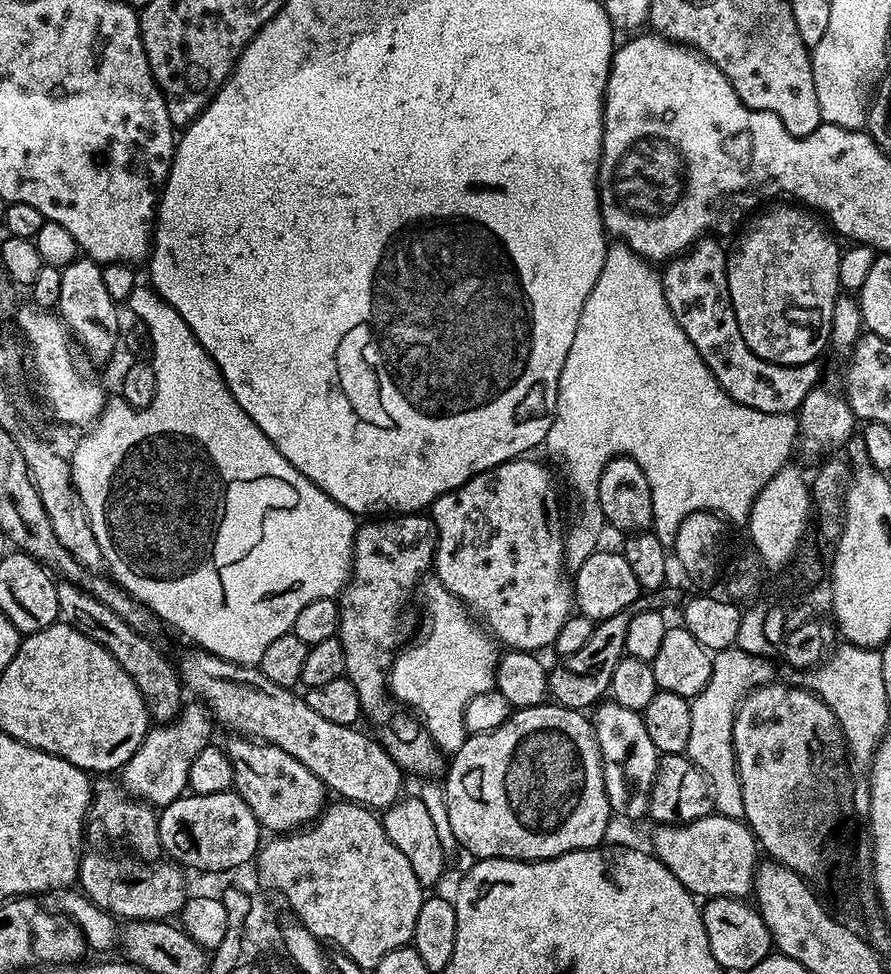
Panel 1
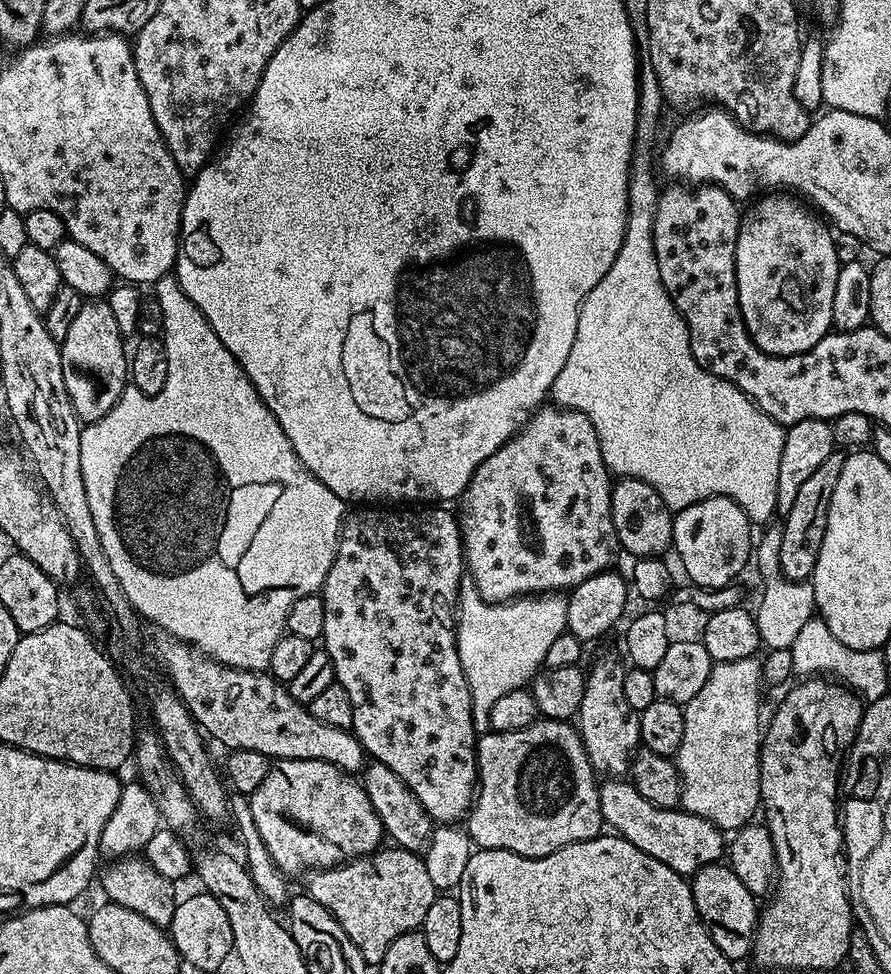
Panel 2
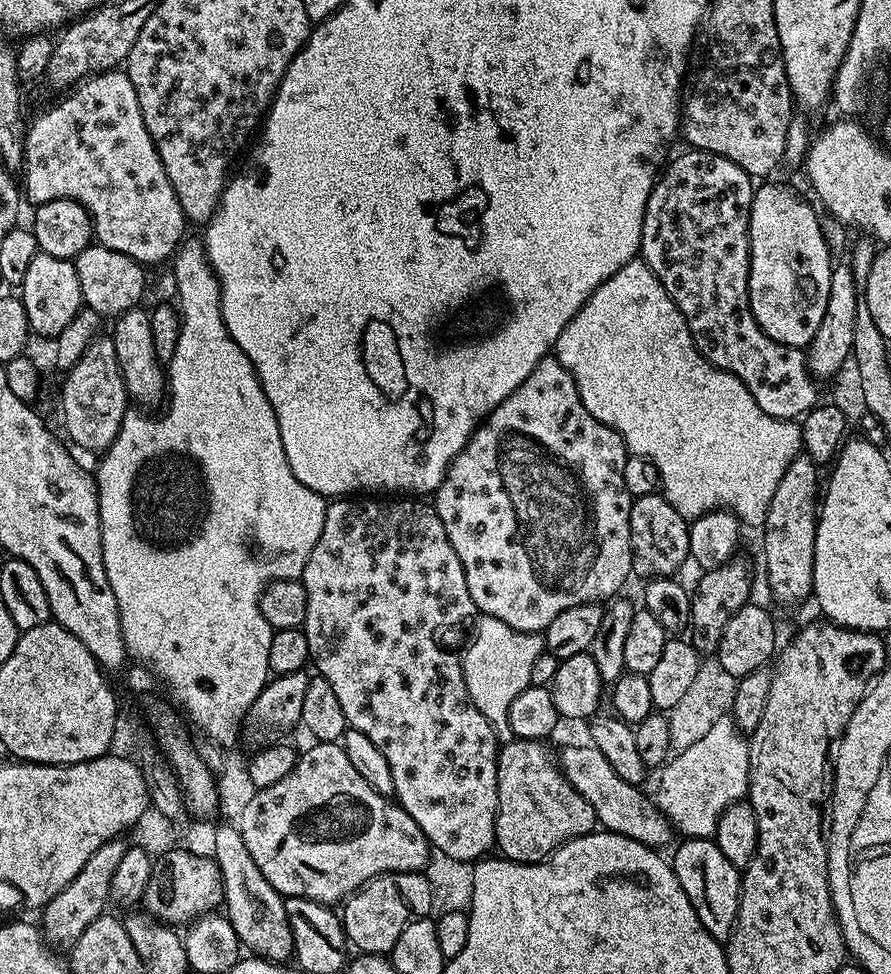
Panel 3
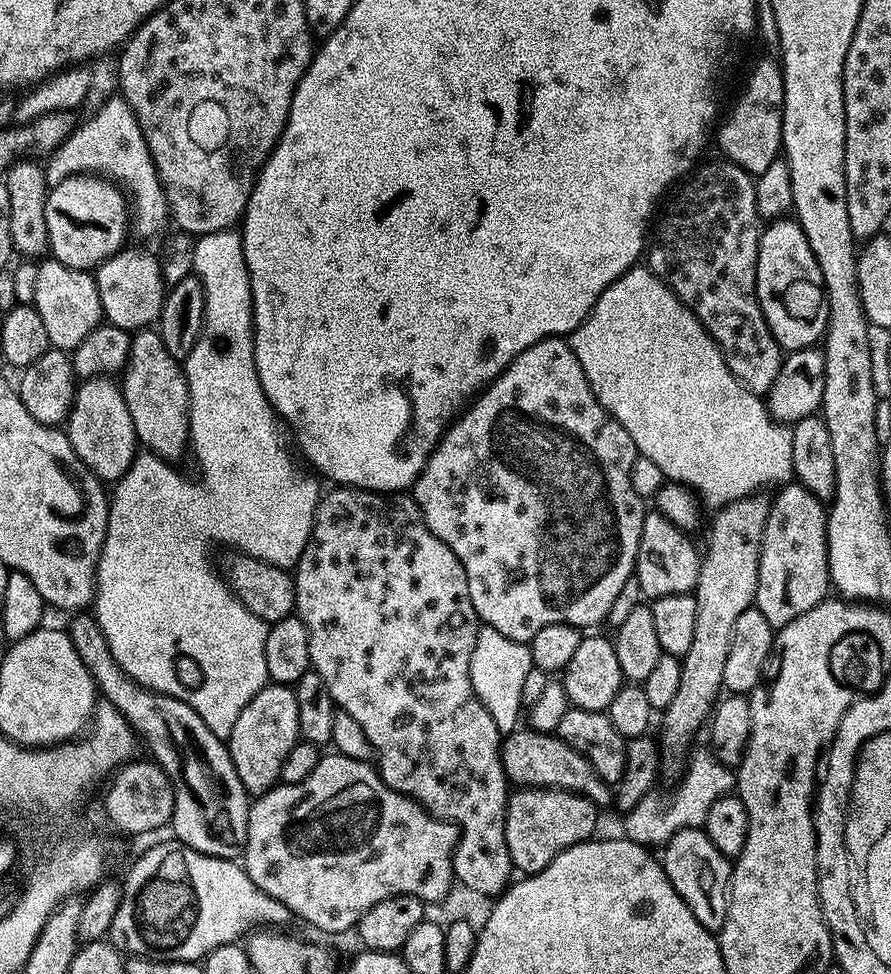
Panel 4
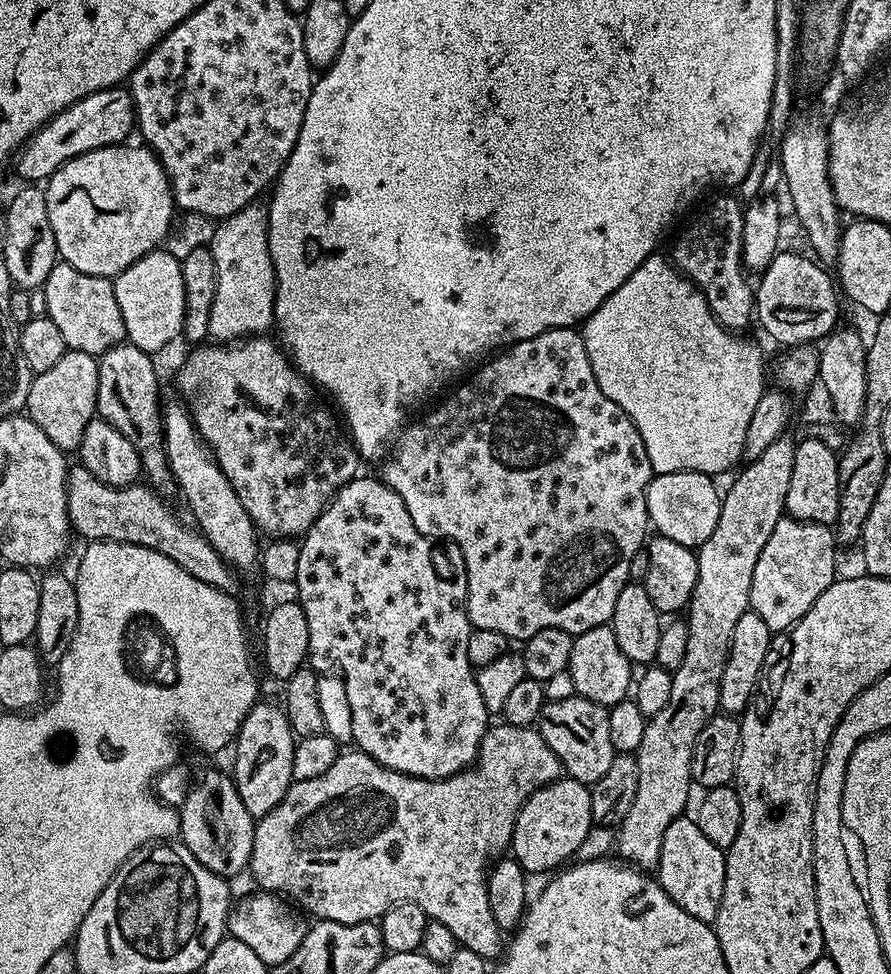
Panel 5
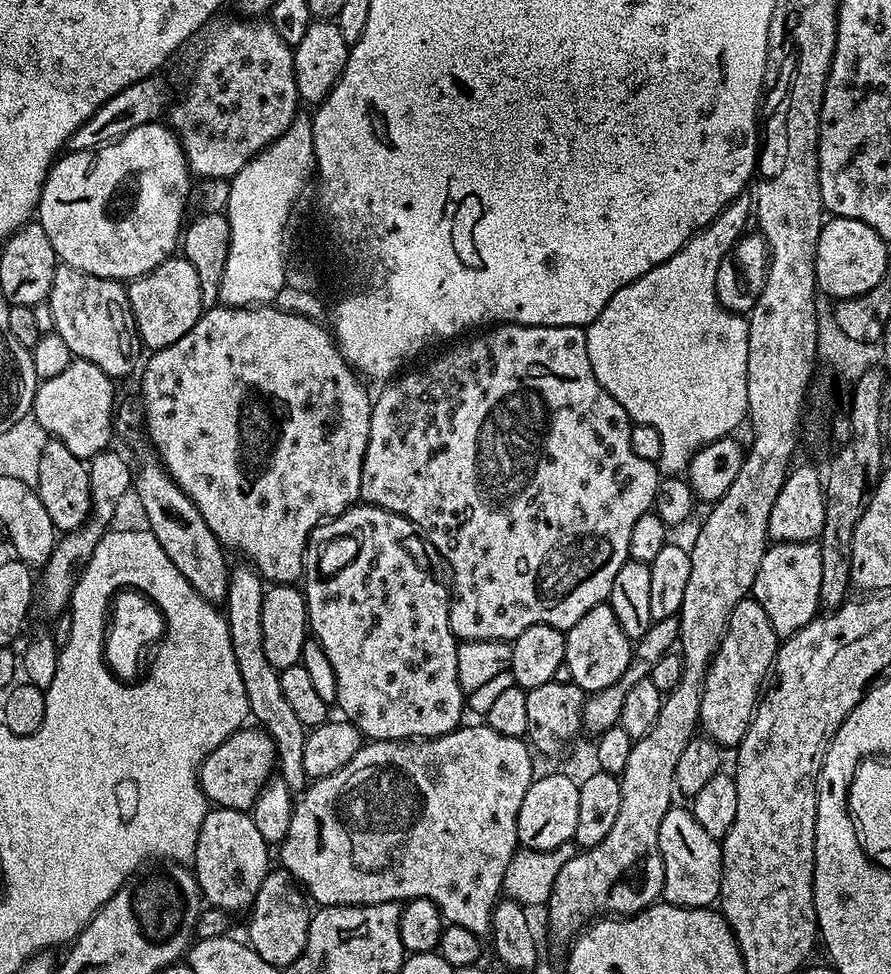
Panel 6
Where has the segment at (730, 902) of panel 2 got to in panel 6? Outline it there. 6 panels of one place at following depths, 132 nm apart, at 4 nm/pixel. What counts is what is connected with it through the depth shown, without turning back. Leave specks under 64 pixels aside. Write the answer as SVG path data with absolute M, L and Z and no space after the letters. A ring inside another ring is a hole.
M673 806L658 826L658 846L664 863L663 899L680 908L707 908L720 899L721 841L706 834L687 807Z

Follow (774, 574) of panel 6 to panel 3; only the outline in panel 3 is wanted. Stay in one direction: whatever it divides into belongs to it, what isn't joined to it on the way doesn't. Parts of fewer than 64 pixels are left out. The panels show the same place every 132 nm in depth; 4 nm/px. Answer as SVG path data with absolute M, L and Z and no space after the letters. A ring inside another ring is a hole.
M803 454L794 458L790 466L786 466L786 474L782 474L782 482L778 482L778 490L774 490L774 498L770 498L770 510L766 514L766 522L762 529L764 535L764 572L768 575L768 588L772 591L772 596L780 604L800 604L804 599L812 596L812 583L814 582L814 538L816 537L816 522L818 519L818 492L816 496L816 487L821 487L822 480L816 477L818 472L817 464Z

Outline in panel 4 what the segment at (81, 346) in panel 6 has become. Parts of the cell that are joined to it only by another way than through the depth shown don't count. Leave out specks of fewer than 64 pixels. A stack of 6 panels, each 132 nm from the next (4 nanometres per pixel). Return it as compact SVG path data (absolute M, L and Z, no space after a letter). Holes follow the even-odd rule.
M51 258L39 261L34 283L34 307L46 326L48 343L53 348L71 350L83 342L90 330L104 320L102 298L98 298L95 275L82 268L71 268Z

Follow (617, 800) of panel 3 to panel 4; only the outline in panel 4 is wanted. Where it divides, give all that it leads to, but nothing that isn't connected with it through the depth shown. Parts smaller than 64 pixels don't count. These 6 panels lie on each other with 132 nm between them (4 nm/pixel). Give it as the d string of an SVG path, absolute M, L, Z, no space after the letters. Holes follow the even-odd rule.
M531 730L509 732L500 745L500 760L504 763L504 775L520 788L558 788L582 795L597 806L613 803L614 792L610 785L578 750L566 746L555 734Z

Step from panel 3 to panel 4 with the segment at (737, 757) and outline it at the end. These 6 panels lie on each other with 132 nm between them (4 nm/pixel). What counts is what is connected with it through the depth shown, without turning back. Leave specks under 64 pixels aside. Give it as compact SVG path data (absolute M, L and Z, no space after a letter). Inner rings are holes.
M698 751L691 758L686 774L670 796L660 796L658 792L648 793L634 810L625 813L623 837L652 848L654 844L667 844L670 837L680 829L703 827L710 807L735 787L735 777L735 773L718 762L711 751Z

